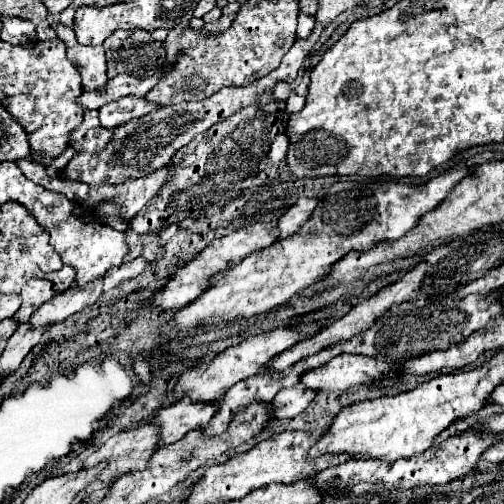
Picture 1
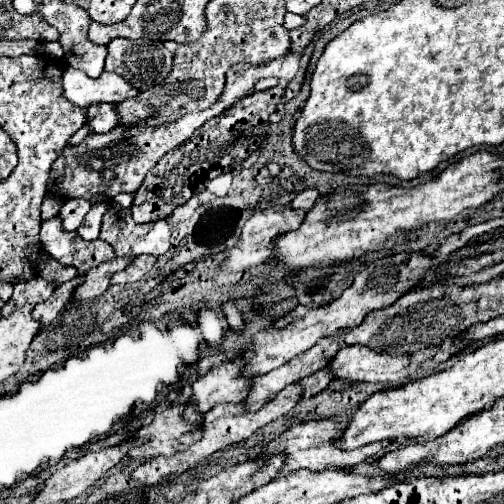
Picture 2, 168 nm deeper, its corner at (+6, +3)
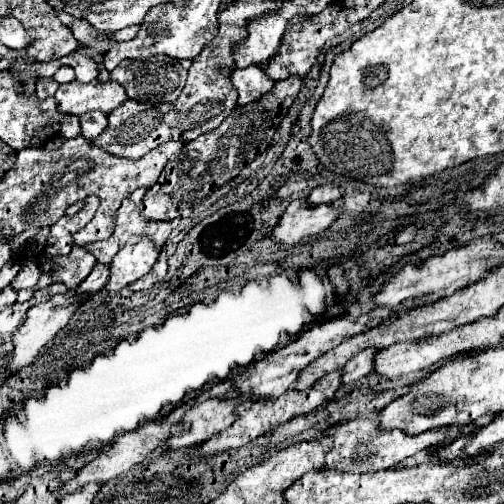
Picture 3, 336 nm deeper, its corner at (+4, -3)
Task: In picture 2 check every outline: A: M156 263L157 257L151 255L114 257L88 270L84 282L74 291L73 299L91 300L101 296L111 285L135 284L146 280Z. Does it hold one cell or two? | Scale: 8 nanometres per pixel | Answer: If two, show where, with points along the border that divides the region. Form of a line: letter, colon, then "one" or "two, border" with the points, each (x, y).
A: two, border (133, 257), (124, 269), (111, 276), (109, 282), (111, 284)

